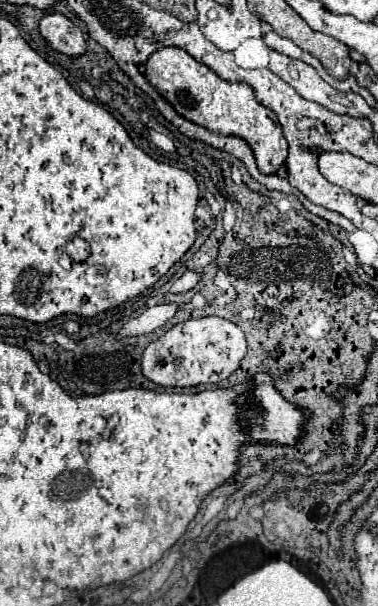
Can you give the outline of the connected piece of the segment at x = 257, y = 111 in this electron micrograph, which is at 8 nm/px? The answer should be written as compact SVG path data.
M161 48L147 60L147 80L173 104L173 108L187 120L223 134L243 138L257 160L257 168L265 174L277 174L287 160L287 140L281 124L273 118L273 112L255 100L255 92L245 82L227 82L219 78L209 66L195 60L183 48Z

